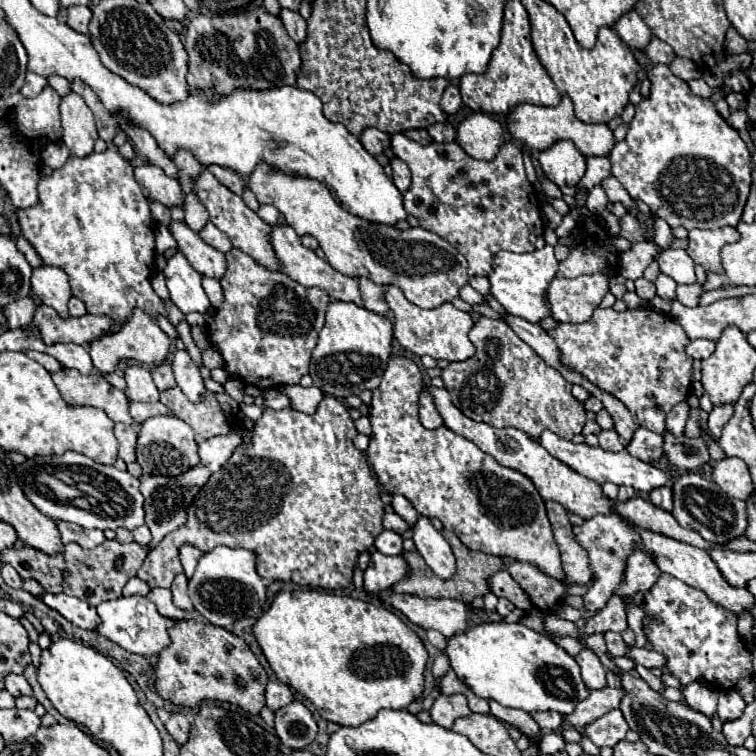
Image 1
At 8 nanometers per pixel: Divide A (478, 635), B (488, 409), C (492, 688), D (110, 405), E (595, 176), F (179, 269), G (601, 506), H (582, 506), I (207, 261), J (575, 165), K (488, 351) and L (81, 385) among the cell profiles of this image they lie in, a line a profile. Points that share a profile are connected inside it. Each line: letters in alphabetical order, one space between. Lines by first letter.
A C
B K
D L
E
F
G H
I
J

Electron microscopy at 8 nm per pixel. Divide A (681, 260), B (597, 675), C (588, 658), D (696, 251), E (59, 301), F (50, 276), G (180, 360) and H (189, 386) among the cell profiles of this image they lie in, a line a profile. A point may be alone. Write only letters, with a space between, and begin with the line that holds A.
A
B C
D
E F
G H

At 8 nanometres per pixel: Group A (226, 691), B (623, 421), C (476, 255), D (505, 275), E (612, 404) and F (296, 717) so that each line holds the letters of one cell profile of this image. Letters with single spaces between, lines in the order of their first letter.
A
B E
C
D
F

